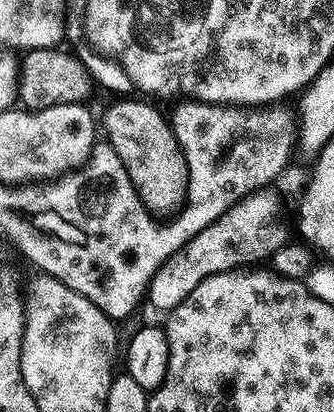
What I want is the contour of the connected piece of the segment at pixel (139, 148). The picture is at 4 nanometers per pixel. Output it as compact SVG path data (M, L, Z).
M130 96L122 97L109 111L105 114L105 126L103 122L103 130L107 135L109 145L115 148L115 152L119 156L119 160L123 160L123 164L127 168L127 176L131 176L131 184L135 188L135 192L139 192L139 196L143 200L143 204L154 216L173 216L180 211L185 204L185 199L189 197L189 169L187 168L187 160L183 148L179 144L179 140L175 136L170 119L165 118L152 106L152 101L141 100L145 102L136 102Z

